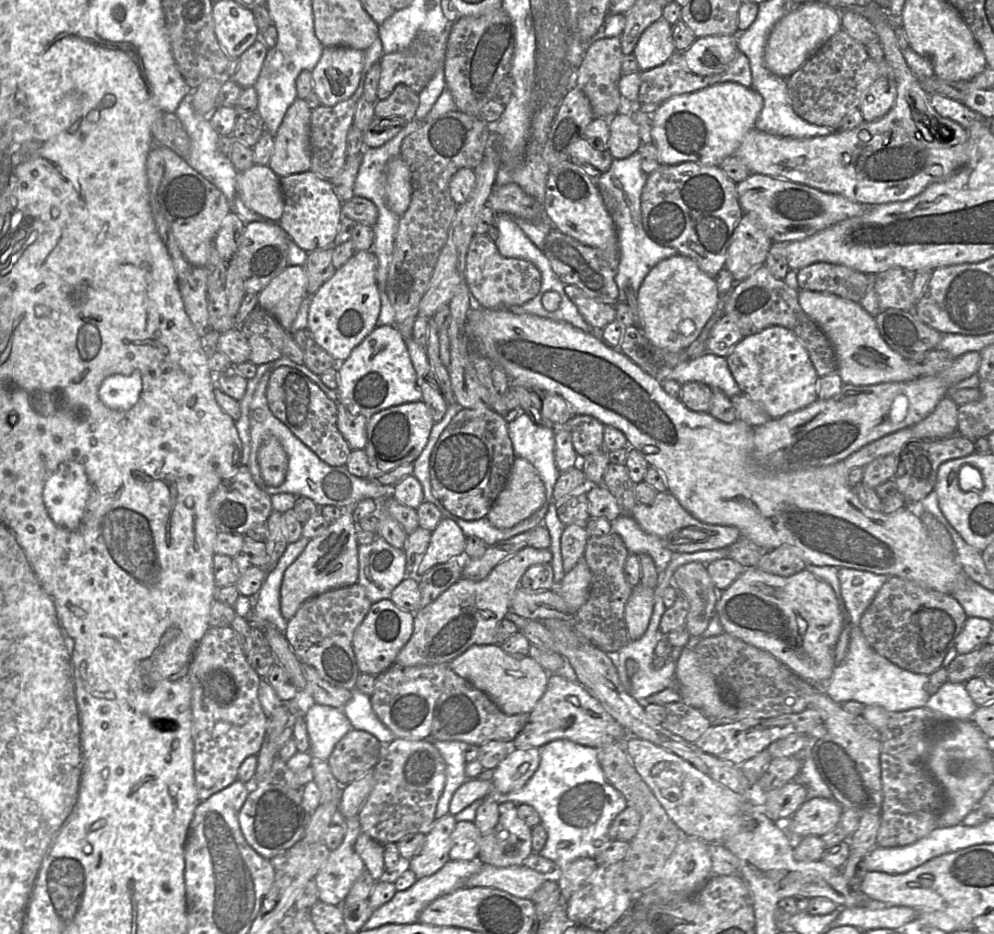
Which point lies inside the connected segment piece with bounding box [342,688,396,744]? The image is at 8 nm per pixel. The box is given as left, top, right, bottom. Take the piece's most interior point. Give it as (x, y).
(358, 710)

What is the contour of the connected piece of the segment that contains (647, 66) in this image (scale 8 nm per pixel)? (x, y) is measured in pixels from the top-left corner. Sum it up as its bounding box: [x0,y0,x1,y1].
[633,18,676,71]

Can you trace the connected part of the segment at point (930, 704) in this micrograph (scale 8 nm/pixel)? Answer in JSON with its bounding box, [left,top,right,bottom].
[925,680,978,720]

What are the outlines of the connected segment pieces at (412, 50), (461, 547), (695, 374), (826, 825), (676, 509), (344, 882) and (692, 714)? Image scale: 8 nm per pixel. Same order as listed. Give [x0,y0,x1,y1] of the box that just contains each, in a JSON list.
[[377,24,451,100],[416,517,466,576],[658,353,741,398],[781,797,842,838],[630,492,742,554],[315,816,365,906],[662,702,712,743]]

